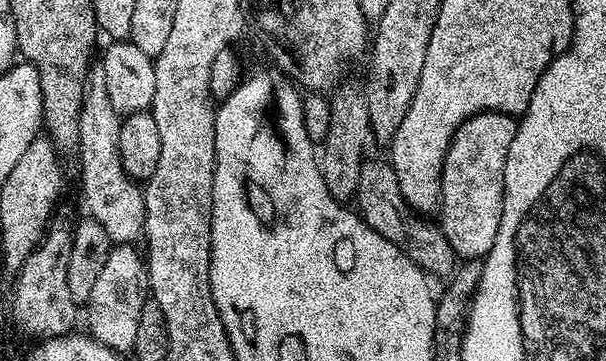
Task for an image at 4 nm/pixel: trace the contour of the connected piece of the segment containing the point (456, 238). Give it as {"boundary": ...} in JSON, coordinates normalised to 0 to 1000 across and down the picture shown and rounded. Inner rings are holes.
{"boundary":[[[799,305],[781,327],[771,327],[749,366],[743,410],[736,421],[729,476],[729,532],[723,573],[723,623],[731,637],[743,687],[759,720],[792,720],[815,687],[822,654],[822,620],[828,620],[832,573],[832,468],[842,399],[848,399],[853,330],[820,305]]]}

